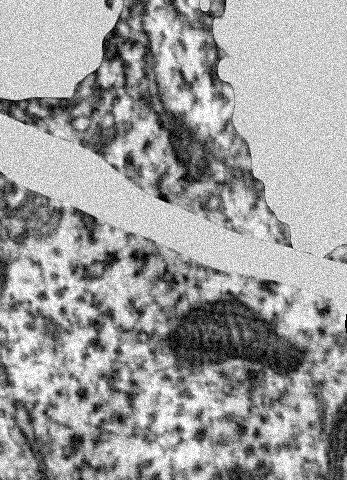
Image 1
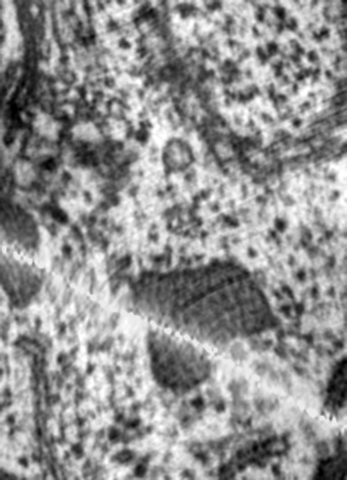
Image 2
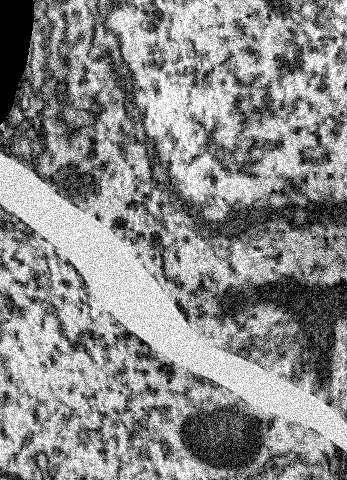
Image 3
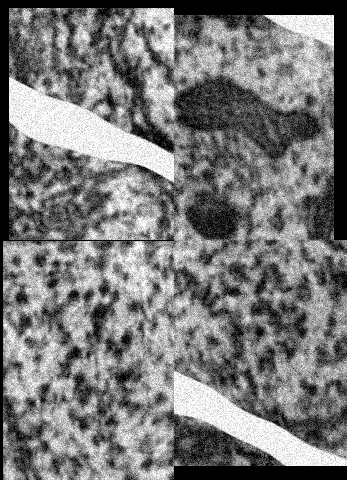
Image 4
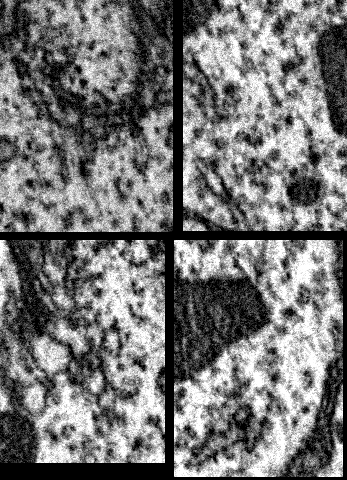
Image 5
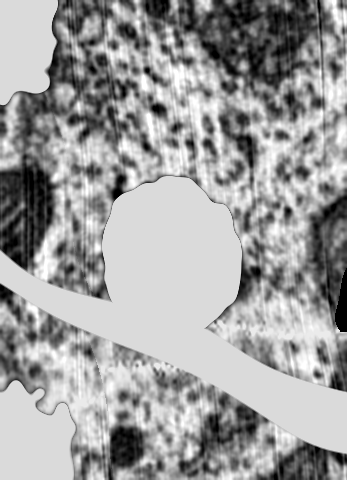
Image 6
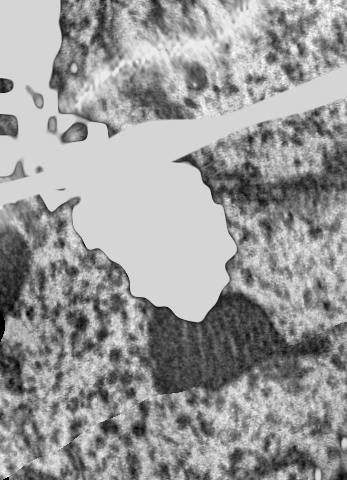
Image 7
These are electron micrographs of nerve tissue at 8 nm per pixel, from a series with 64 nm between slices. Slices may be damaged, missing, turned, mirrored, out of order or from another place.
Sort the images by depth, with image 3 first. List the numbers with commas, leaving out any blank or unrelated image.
3, 4, 1, 7, 2, 5, 6

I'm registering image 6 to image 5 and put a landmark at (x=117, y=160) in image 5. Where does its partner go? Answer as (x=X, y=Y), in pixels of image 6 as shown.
(x=284, y=142)

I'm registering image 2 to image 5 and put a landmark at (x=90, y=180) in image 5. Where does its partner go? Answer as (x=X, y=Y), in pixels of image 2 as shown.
(x=257, y=183)

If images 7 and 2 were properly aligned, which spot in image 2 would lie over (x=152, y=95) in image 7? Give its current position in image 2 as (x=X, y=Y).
(x=169, y=118)

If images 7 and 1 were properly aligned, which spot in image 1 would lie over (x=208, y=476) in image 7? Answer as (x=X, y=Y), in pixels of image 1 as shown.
(x=172, y=475)

